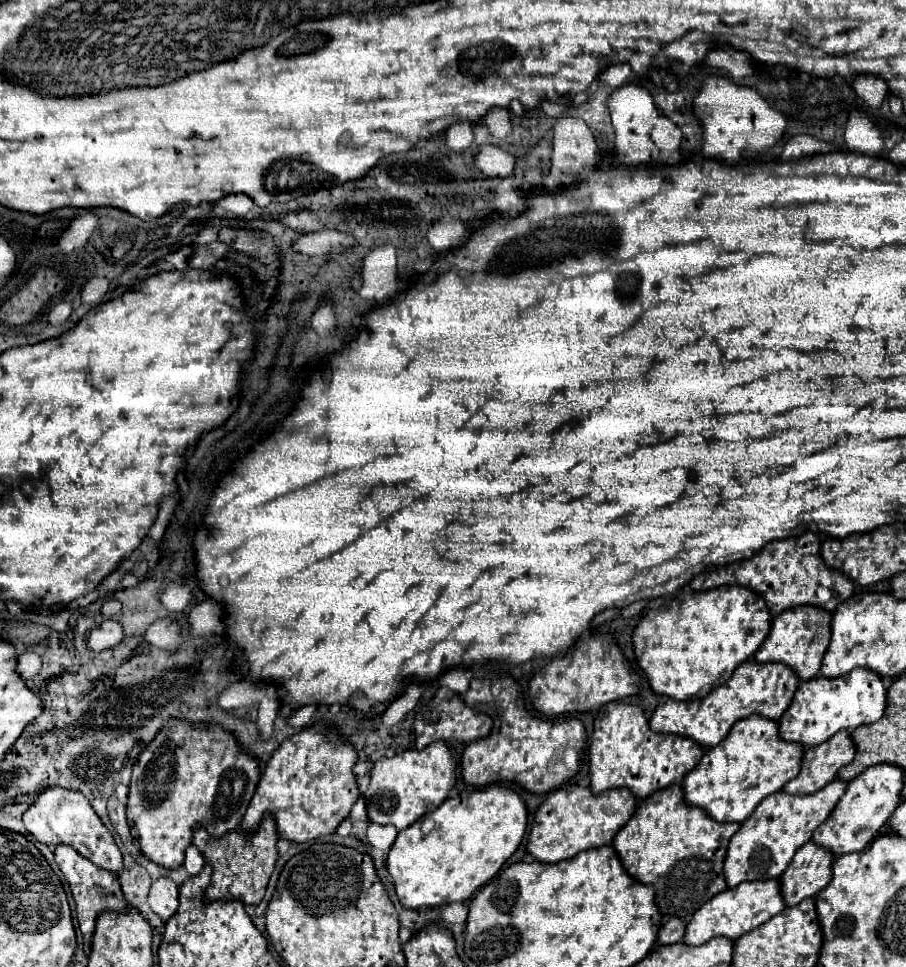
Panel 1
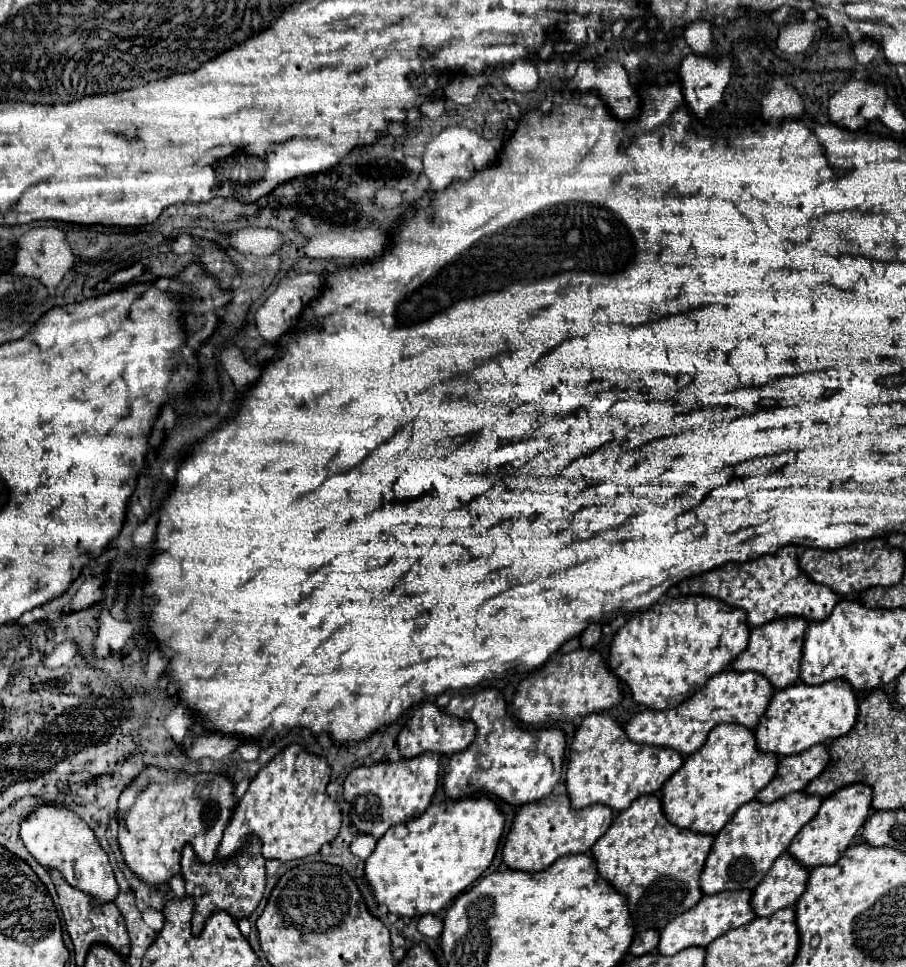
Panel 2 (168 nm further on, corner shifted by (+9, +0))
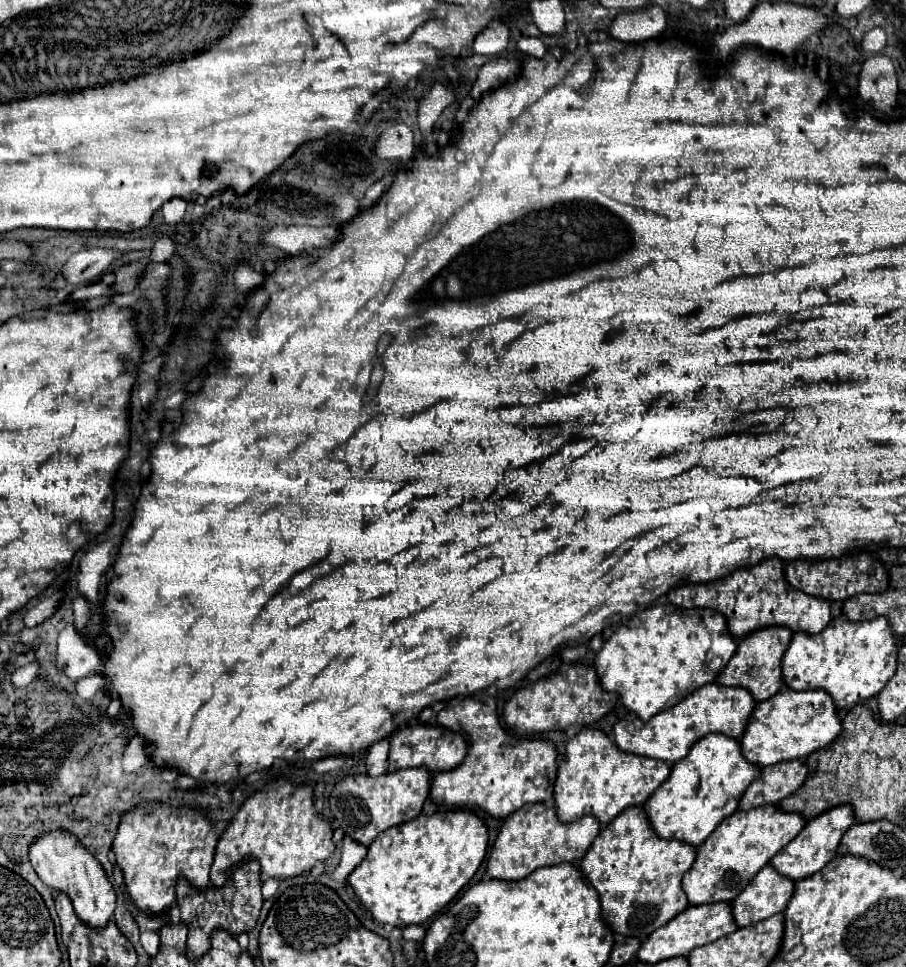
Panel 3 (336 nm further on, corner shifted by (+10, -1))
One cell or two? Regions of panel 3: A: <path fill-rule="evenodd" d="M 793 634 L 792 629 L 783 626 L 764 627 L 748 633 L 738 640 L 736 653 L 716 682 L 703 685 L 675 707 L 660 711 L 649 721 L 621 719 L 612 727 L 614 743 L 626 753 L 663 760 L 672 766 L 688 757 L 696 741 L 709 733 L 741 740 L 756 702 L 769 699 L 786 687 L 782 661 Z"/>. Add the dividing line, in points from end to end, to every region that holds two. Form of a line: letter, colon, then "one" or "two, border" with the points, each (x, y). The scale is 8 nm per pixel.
A: two, border (716, 682), (746, 688), (755, 702)

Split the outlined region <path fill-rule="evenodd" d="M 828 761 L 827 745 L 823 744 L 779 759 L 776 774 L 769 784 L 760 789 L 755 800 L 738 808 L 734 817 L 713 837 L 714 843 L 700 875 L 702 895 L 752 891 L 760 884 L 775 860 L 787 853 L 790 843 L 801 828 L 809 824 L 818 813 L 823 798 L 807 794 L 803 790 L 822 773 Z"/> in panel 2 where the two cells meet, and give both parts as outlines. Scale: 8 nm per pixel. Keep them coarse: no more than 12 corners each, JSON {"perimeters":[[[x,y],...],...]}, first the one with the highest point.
{"perimeters":[[[823,744],[781,757],[756,799],[770,804],[803,791],[828,761]],[[823,798],[738,808],[713,837],[702,895],[754,890]]]}

